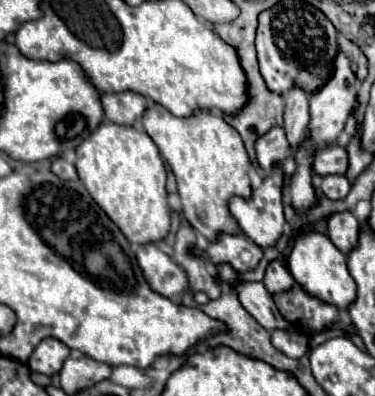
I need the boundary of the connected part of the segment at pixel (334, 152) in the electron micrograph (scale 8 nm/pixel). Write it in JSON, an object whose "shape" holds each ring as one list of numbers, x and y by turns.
{"shape":[[328,145,326,149,320,149,314,159,314,171,318,175,330,175,338,173,344,175,348,169,348,153,340,145]]}

